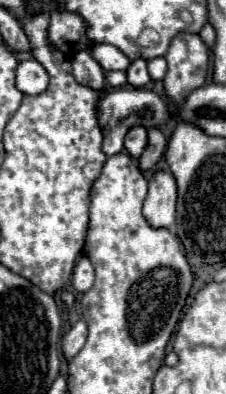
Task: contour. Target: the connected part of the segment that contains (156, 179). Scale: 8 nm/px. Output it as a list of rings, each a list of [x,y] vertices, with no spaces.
[[[168,169],[156,171],[148,181],[144,217],[152,227],[172,227],[176,217],[176,179]]]

